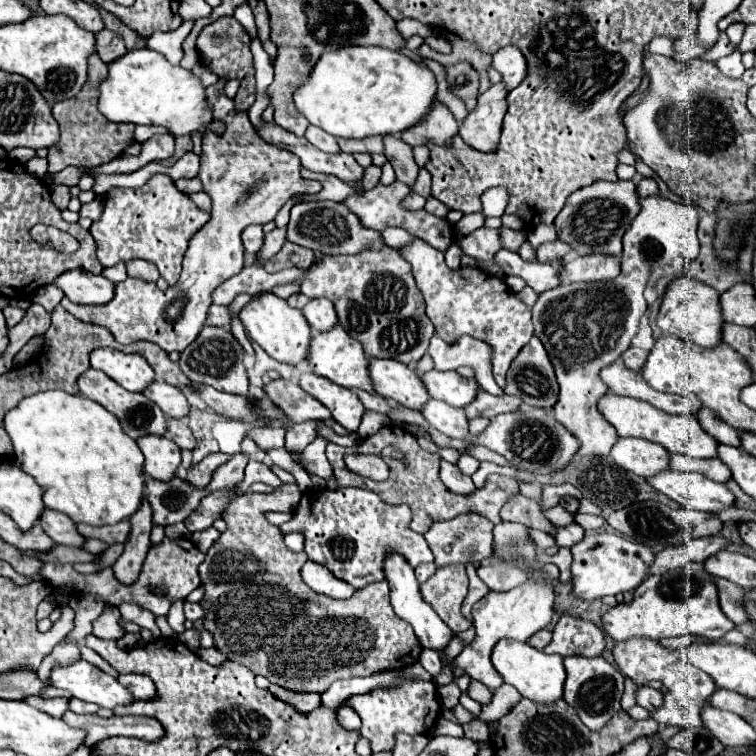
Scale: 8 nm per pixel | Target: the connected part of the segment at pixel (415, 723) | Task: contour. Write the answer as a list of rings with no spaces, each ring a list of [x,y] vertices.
[[[406,680],[397,688],[382,688],[372,690],[366,694],[350,696],[342,702],[342,706],[351,706],[362,718],[360,734],[370,740],[370,746],[374,752],[390,750],[394,746],[394,738],[398,732],[404,732],[410,736],[426,734],[428,728],[434,726],[434,722],[440,716],[440,702],[436,696],[436,684],[432,680]]]

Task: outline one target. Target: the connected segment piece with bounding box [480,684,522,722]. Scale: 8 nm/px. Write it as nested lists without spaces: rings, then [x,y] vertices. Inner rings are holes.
[[[504,684],[504,686],[500,686],[500,688],[494,692],[490,704],[482,706],[480,720],[482,720],[482,722],[498,720],[498,718],[502,718],[512,706],[516,706],[520,700],[522,700],[522,694],[518,694],[518,690],[514,690],[514,686]]]

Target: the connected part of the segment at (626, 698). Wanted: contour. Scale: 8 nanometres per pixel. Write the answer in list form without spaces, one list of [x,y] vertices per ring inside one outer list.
[[[626,678],[626,690],[624,690],[624,696],[622,696],[622,708],[624,710],[628,710],[628,708],[632,708],[636,704],[634,688],[636,688],[636,684],[630,678]]]

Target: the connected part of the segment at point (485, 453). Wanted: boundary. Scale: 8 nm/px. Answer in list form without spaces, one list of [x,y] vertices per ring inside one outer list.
[[[478,445],[478,446],[470,447],[466,450],[466,453],[478,459],[480,462],[491,461],[502,466],[511,465],[510,462],[507,461],[505,457],[503,457],[502,455],[496,452],[489,450],[488,448],[484,446]]]

